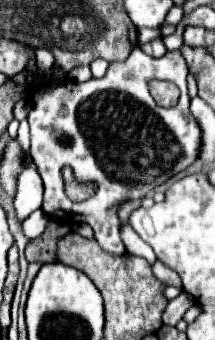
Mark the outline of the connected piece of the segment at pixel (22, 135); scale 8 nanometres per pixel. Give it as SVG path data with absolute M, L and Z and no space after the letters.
M26 119L19 123L17 140L23 151L27 153L30 149L30 128Z

